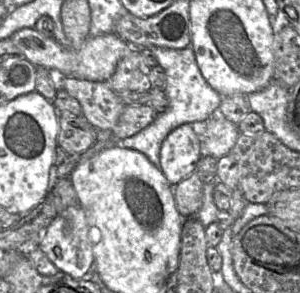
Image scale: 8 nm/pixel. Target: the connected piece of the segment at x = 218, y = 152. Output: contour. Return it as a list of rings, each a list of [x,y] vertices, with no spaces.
[[[218,108],[198,127],[202,154],[221,159],[231,153],[239,134],[238,126],[226,119]]]

